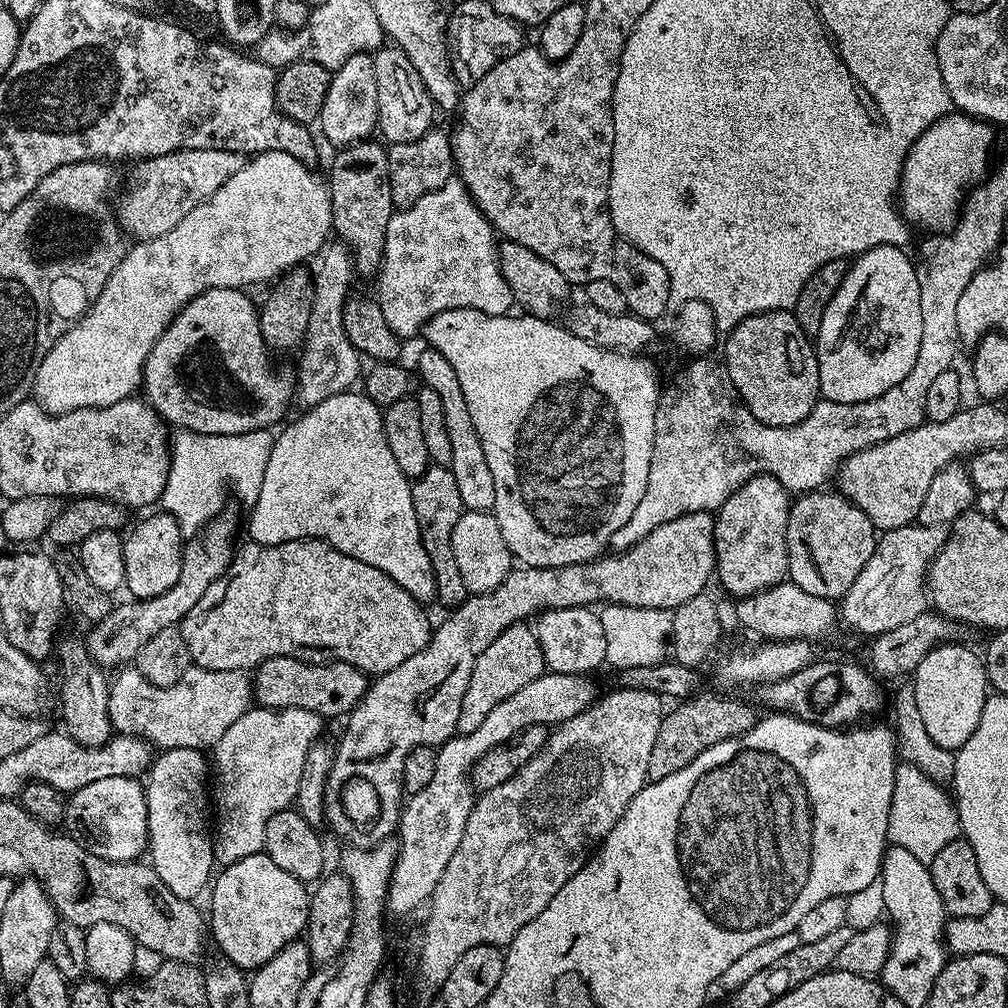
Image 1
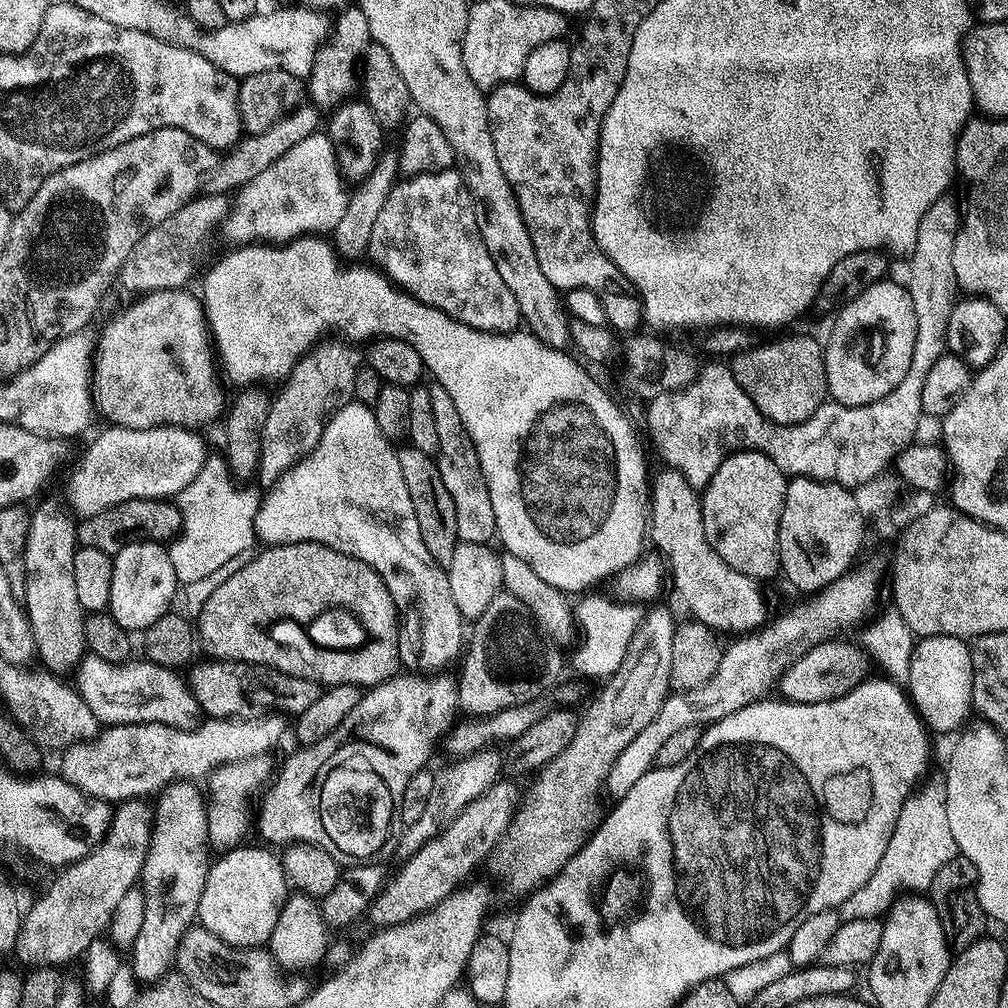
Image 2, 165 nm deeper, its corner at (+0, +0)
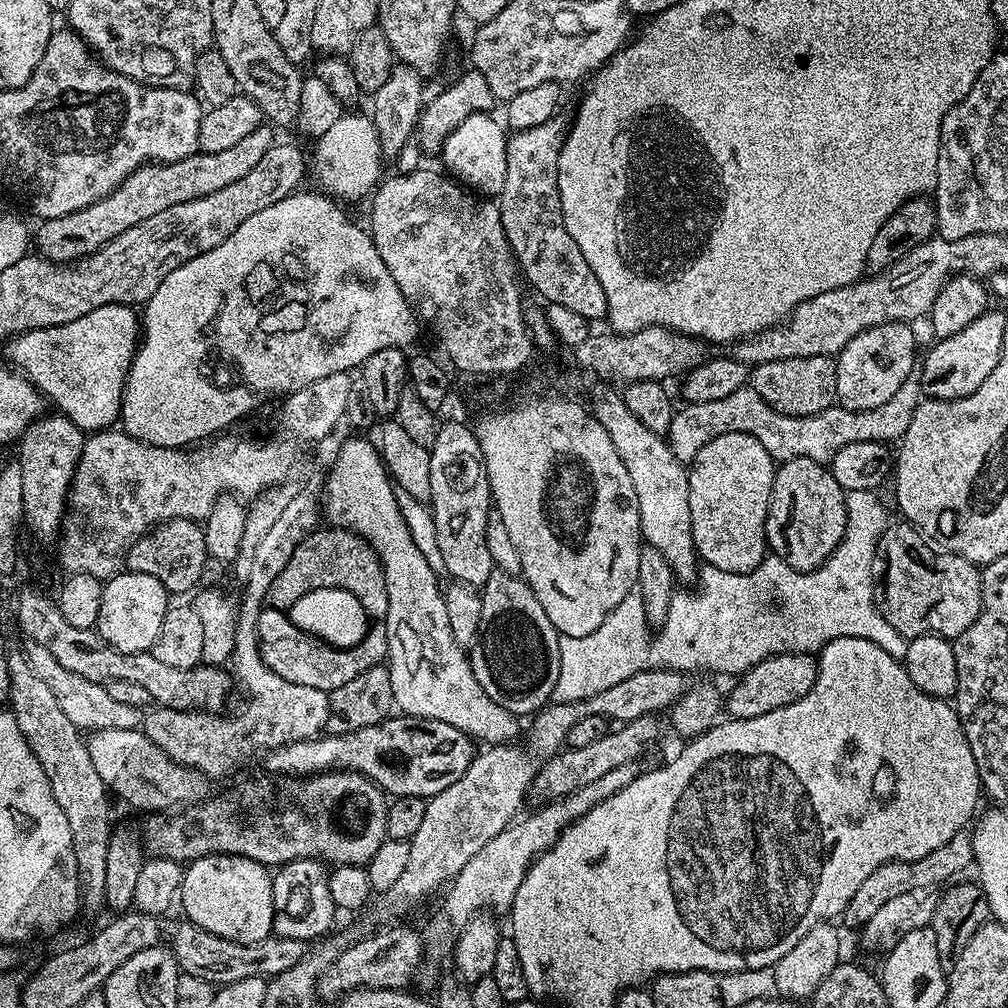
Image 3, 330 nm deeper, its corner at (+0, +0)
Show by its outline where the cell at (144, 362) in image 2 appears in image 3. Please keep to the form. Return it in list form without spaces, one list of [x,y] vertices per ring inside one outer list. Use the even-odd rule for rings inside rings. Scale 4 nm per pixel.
[[[127,304],[99,306],[64,325],[47,328],[29,328],[12,336],[7,341],[7,363],[27,377],[34,387],[40,389],[49,401],[57,404],[63,415],[70,417],[81,432],[91,434],[113,427],[121,419],[124,403],[124,386],[128,383],[128,371],[132,369],[132,360],[136,357],[138,341],[142,336],[142,324],[135,307]]]

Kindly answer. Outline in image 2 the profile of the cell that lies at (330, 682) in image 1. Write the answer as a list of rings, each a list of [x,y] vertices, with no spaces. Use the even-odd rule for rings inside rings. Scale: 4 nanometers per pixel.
[[[215,658],[204,660],[200,663],[197,661],[189,667],[190,672],[188,676],[186,675],[186,683],[195,696],[203,715],[208,718],[255,718],[269,715],[271,712],[287,714],[295,718],[302,710],[308,709],[319,698],[322,691],[321,685],[315,684],[313,680],[291,676],[275,666],[242,660],[217,660]]]

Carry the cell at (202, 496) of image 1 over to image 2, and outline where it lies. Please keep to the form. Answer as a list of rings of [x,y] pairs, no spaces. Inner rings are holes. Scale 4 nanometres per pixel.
[[[214,454],[205,462],[194,481],[176,497],[183,526],[180,536],[171,541],[168,549],[176,579],[181,585],[185,586],[206,576],[215,577],[218,570],[256,543],[259,497],[248,492],[234,492],[233,487],[235,485],[224,458]]]

